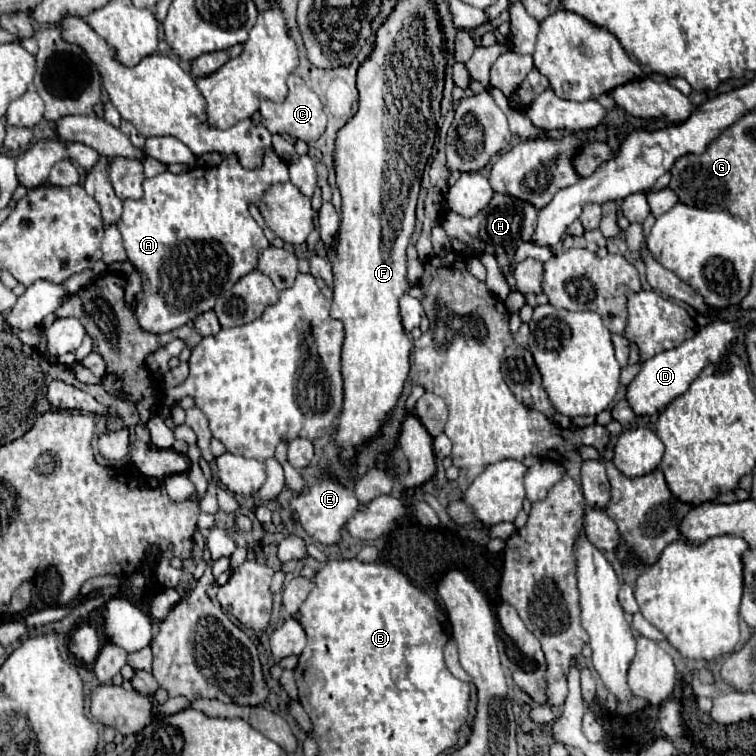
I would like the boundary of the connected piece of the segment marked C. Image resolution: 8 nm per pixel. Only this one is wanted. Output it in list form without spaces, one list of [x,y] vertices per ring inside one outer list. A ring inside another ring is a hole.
[[[291,75],[289,77],[289,95],[283,103],[271,103],[271,101],[261,101],[261,123],[271,131],[271,133],[279,133],[279,135],[289,135],[293,139],[301,139],[301,141],[317,141],[321,137],[321,133],[325,131],[327,125],[327,115],[323,111],[323,103],[321,99],[305,85],[305,81],[299,75]]]

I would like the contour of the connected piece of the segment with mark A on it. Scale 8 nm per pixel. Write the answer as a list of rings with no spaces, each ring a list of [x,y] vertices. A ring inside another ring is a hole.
[[[267,153],[263,167],[257,171],[243,169],[237,157],[225,157],[216,167],[197,167],[183,175],[163,171],[153,179],[143,181],[145,193],[141,199],[123,201],[123,215],[117,221],[117,229],[123,237],[129,261],[143,275],[143,289],[135,297],[135,313],[145,331],[159,335],[193,321],[215,305],[215,299],[225,287],[233,287],[237,279],[257,267],[257,253],[269,247],[269,241],[257,221],[249,215],[247,203],[257,203],[269,185],[287,181],[287,165],[275,153]]]

